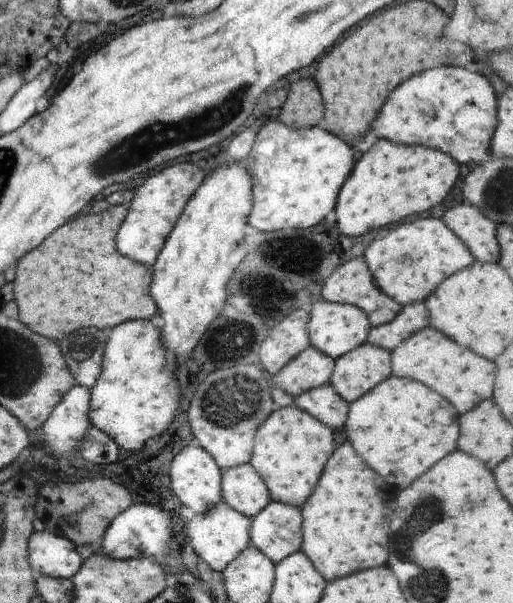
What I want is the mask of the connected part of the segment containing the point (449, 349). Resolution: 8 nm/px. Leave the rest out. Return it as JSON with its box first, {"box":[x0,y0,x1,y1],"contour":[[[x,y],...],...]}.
{"box":[391,326,496,415],"contour":[[[429,326],[413,333],[391,354],[392,374],[425,384],[446,398],[460,415],[469,412],[482,400],[491,399],[496,378],[494,361],[459,346],[442,332]]]}

